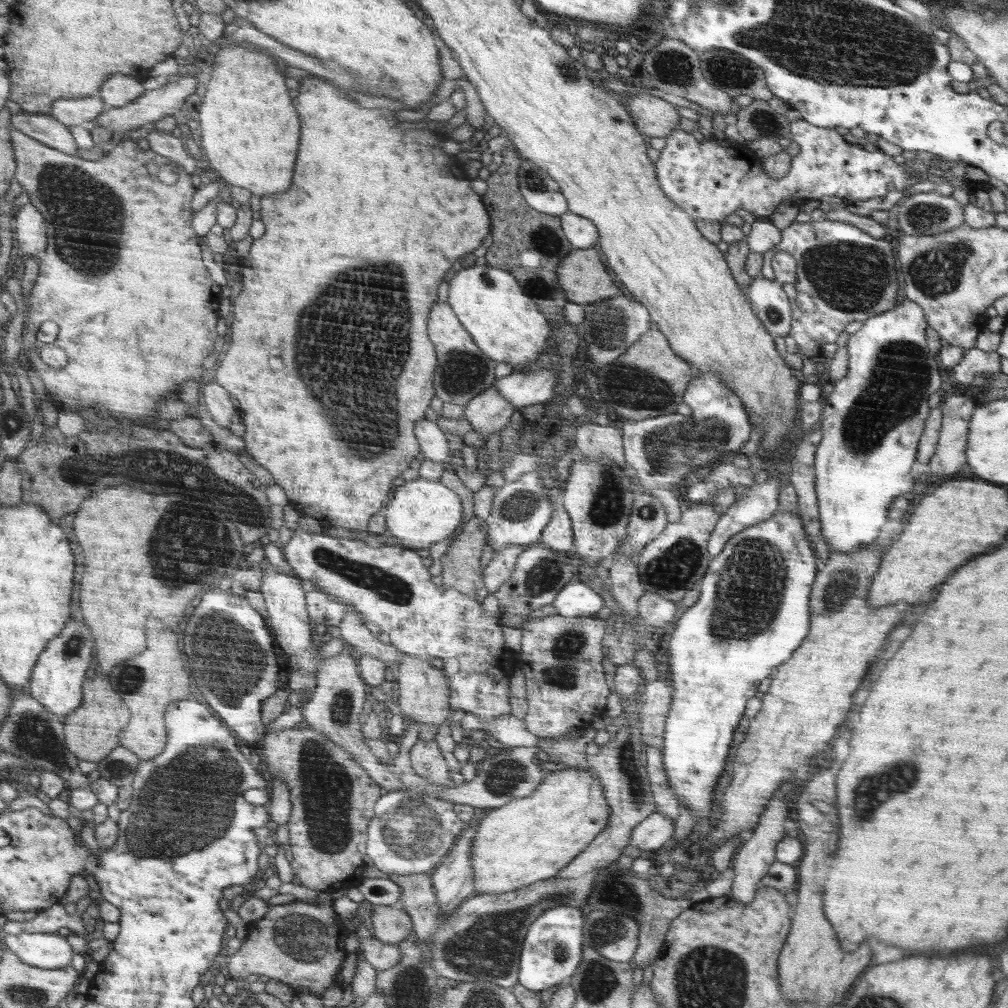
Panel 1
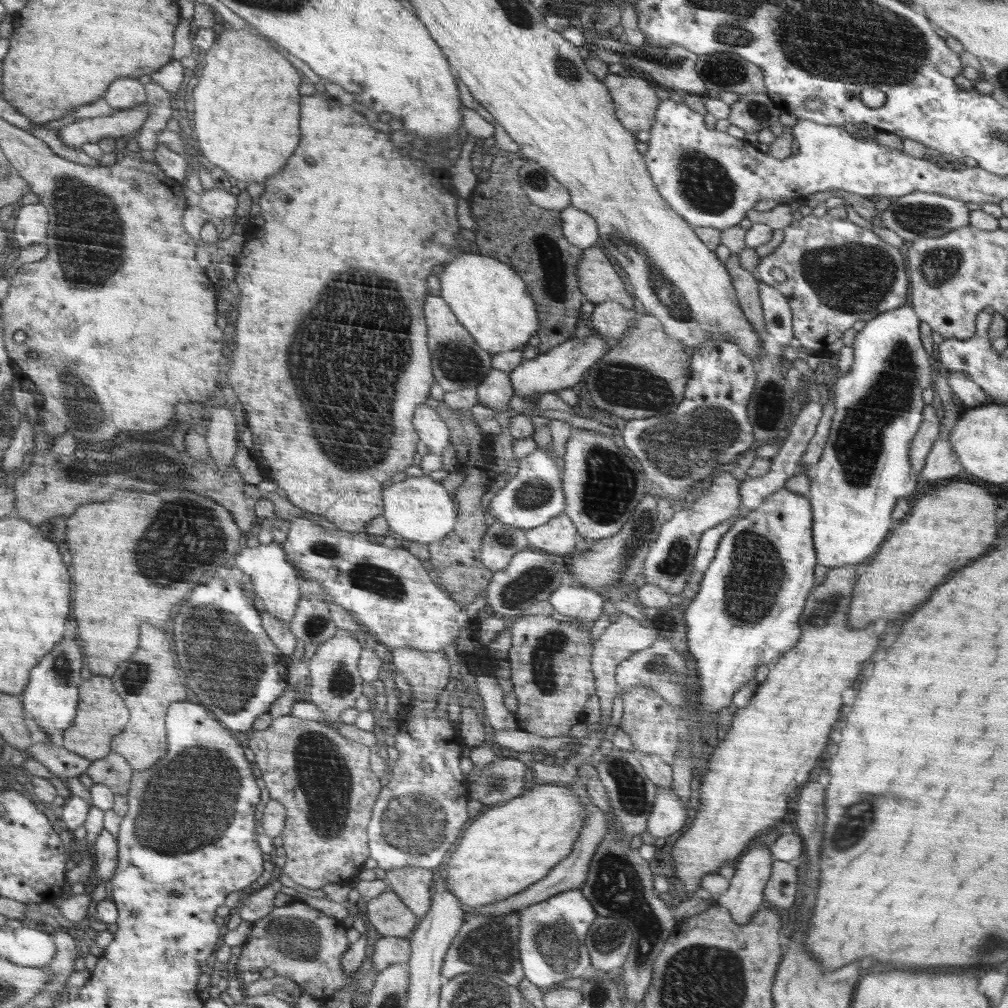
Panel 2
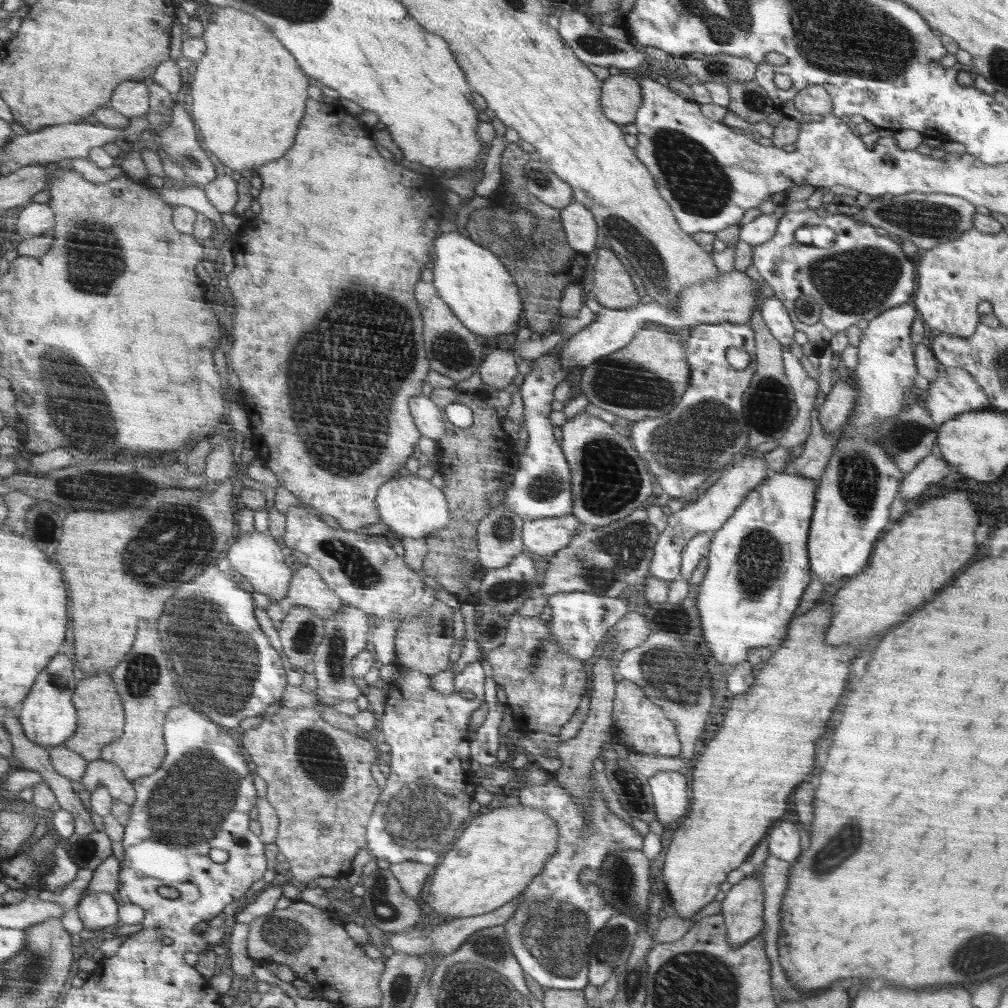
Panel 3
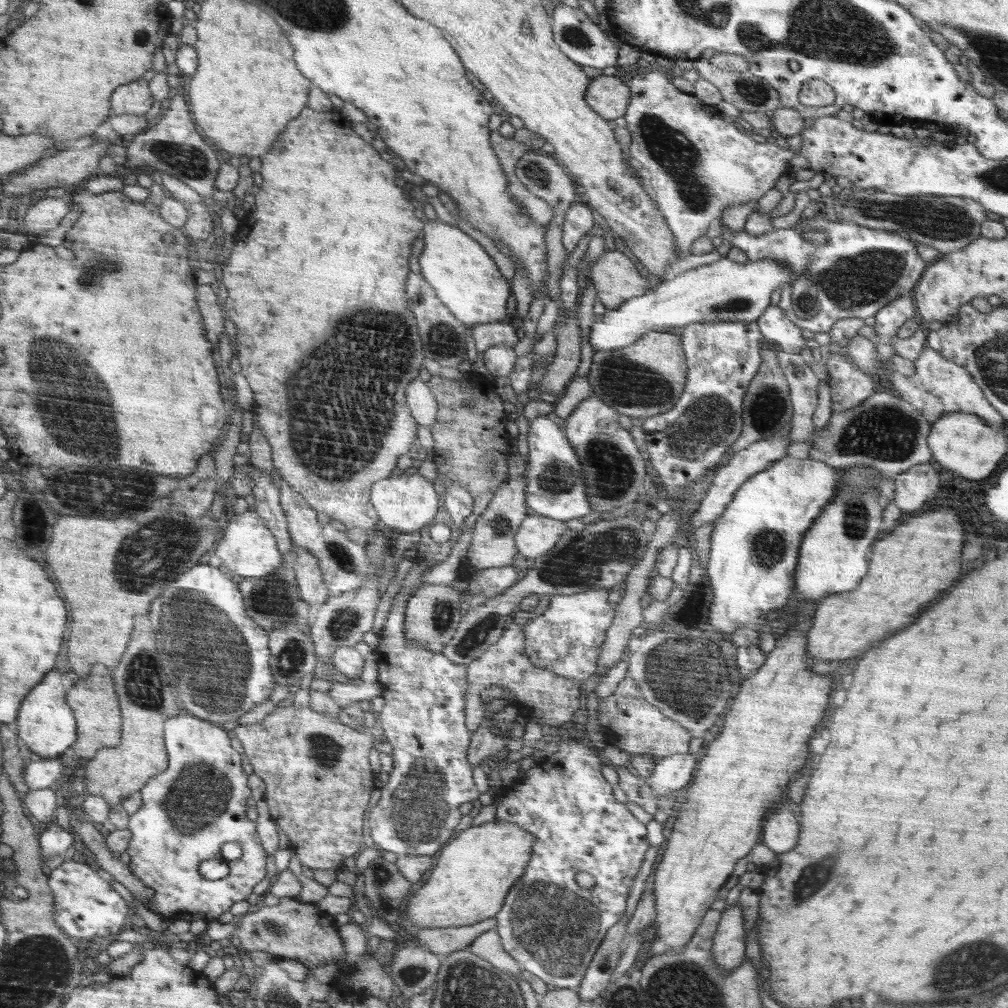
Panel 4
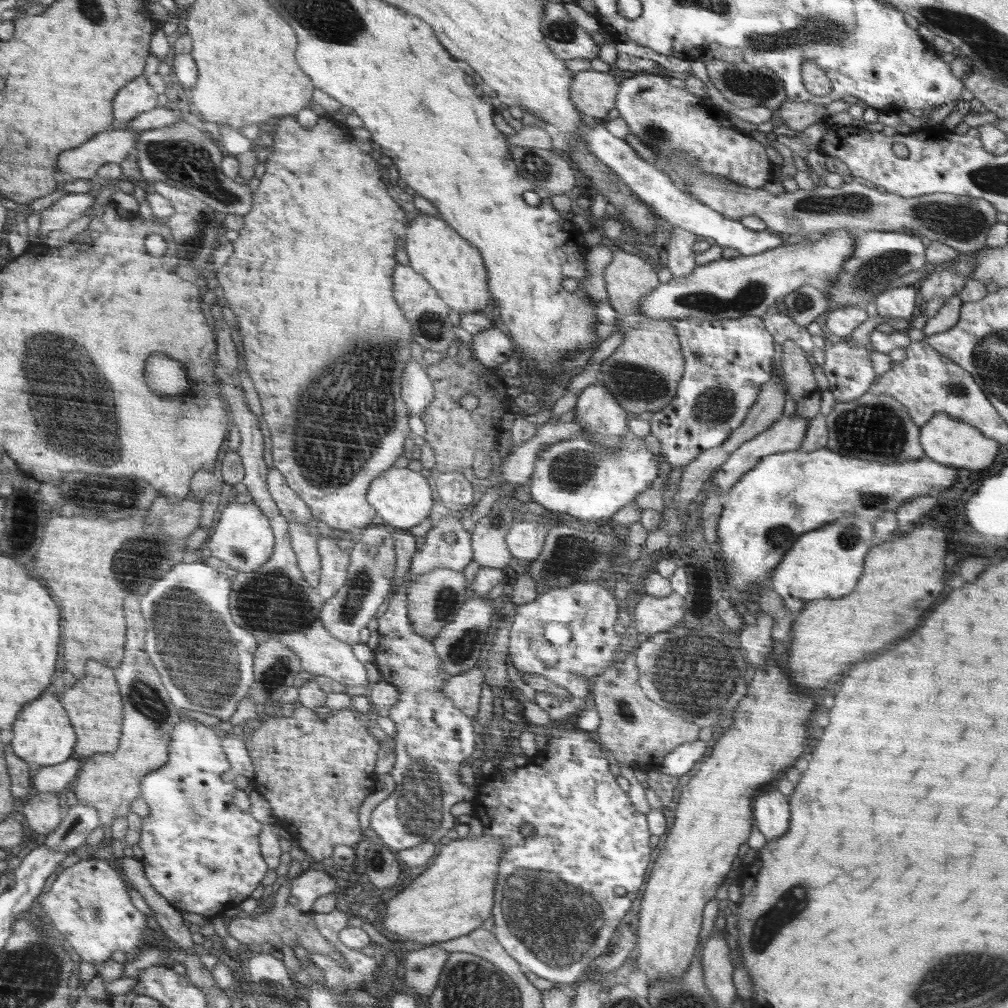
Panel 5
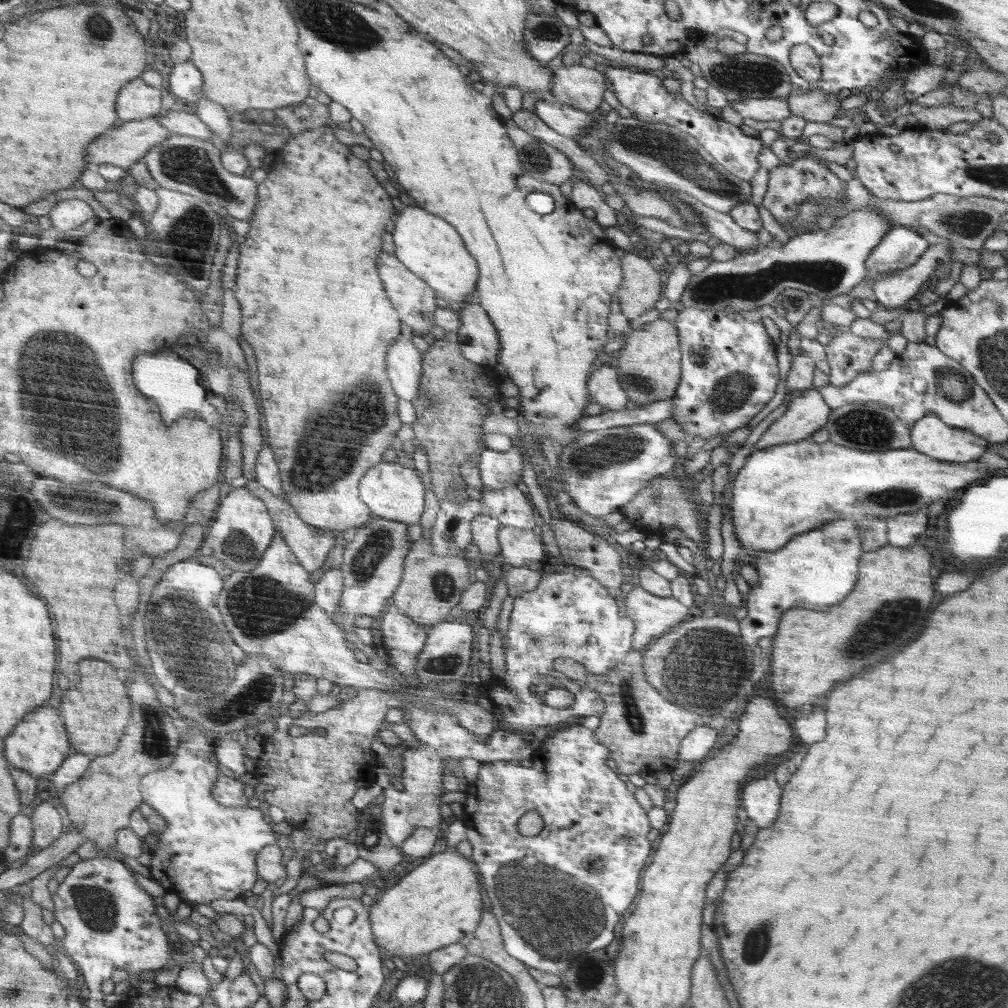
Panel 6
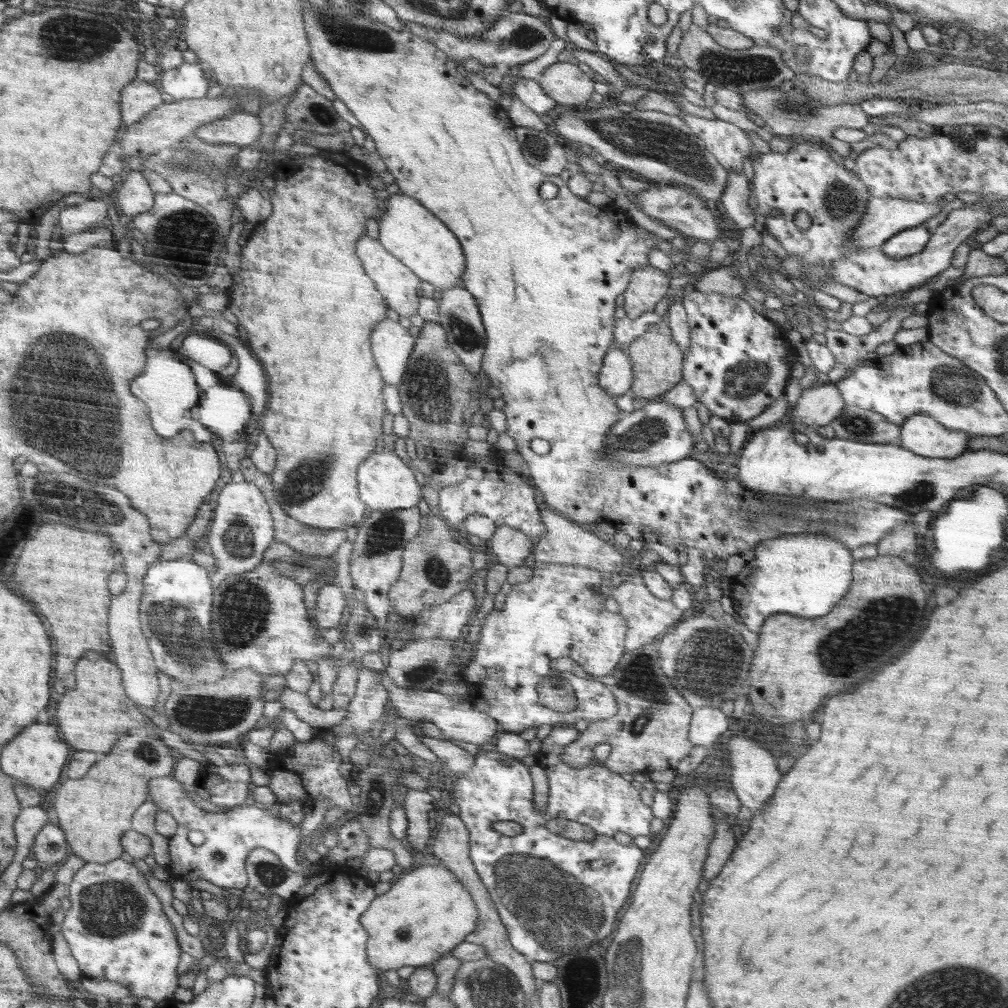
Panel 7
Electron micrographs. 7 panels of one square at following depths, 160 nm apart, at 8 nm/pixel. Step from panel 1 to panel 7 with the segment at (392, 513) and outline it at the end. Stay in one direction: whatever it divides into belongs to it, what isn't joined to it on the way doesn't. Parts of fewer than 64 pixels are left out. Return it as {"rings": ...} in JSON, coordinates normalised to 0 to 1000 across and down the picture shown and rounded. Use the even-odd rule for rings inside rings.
{"rings":[[[381,445],[372,448],[361,462],[357,462],[356,493],[364,499],[365,506],[395,506],[409,504],[417,500],[417,480],[411,476],[409,463],[405,462],[393,449]]]}

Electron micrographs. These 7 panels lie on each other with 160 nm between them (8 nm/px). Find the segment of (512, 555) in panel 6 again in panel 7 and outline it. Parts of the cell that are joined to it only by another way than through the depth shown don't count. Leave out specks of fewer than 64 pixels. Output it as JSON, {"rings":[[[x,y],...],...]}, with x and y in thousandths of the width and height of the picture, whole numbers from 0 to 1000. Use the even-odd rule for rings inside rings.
{"rings":[[[504,521],[493,523],[487,533],[487,549],[505,565],[519,562],[529,548],[531,535]]]}

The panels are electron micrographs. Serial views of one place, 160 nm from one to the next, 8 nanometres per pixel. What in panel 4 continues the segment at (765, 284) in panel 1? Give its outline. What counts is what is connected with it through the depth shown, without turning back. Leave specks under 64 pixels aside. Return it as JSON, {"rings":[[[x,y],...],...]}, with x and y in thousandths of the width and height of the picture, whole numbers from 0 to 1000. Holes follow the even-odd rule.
{"rings":[[[772,303],[762,304],[750,318],[759,337],[770,341],[773,347],[788,350],[800,343],[801,337],[796,334],[795,325]]]}

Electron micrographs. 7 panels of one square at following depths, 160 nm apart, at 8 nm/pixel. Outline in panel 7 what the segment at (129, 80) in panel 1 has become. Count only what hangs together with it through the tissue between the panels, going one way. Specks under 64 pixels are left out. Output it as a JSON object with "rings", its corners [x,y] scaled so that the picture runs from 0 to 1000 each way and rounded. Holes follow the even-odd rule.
{"rings":[[[136,77],[123,89],[123,124],[137,124],[142,117],[161,104],[161,95],[155,83]]]}

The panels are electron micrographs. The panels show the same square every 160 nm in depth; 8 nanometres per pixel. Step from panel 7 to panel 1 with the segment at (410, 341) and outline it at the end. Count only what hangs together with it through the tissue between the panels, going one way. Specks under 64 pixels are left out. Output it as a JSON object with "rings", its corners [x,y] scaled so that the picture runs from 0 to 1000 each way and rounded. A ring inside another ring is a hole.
{"rings":[[[421,416],[415,419],[412,428],[419,443],[419,452],[430,458],[438,458],[444,454],[444,437],[435,420]]]}

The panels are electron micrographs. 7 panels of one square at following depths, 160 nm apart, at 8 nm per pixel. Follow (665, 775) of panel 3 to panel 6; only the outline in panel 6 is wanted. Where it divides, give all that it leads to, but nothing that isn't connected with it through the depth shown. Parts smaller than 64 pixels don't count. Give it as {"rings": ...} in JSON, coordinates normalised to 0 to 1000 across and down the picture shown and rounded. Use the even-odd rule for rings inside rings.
{"rings":[[[694,720],[687,724],[685,728],[678,732],[671,760],[673,760],[673,756],[678,758],[679,756],[688,756],[704,750],[707,747],[706,740],[710,736],[710,730],[712,730],[712,726],[702,724],[702,720]]]}

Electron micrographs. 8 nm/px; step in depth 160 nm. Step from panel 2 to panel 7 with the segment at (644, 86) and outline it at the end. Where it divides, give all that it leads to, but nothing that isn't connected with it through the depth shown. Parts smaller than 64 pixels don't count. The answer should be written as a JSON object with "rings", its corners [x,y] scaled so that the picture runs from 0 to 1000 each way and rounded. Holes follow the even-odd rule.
{"rings":[[[552,62],[538,69],[533,78],[536,86],[556,104],[583,103],[589,93],[589,81],[581,75],[573,64],[566,62]]]}

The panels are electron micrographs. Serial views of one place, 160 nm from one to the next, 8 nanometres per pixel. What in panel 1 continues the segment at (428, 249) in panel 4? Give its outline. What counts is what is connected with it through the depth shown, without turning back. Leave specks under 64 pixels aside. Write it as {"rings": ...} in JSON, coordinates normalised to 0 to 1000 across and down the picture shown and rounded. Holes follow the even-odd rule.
{"rings":[[[468,264],[464,268],[456,268],[448,280],[446,280],[446,298],[448,306],[455,314],[455,318],[467,330],[472,343],[479,347],[480,351],[491,356],[492,359],[504,360],[510,367],[521,367],[526,361],[531,363],[530,357],[540,349],[542,337],[549,333],[549,327],[543,313],[535,307],[535,303],[520,289],[520,286],[508,276],[508,272],[484,266],[484,264]]]}

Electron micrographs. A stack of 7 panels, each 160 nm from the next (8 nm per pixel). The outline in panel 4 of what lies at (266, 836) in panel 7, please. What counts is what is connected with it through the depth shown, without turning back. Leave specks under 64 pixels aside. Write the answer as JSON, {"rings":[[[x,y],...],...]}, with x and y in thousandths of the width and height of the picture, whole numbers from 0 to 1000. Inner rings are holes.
{"rings":[[[179,708],[179,710],[167,712],[167,718],[165,718],[165,722],[163,722],[163,729],[169,756],[162,767],[151,771],[137,786],[140,789],[142,797],[134,807],[128,809],[126,822],[131,826],[131,831],[129,831],[129,837],[127,837],[125,845],[129,848],[128,862],[131,864],[131,867],[143,875],[147,881],[153,882],[154,888],[151,889],[146,897],[148,903],[163,912],[169,914],[172,912],[181,913],[185,919],[190,919],[202,913],[216,912],[218,907],[222,907],[222,905],[228,903],[228,899],[230,899],[232,895],[244,893],[244,889],[250,887],[250,881],[252,881],[258,873],[262,873],[262,869],[264,869],[264,845],[262,845],[263,841],[260,841],[261,837],[258,835],[257,829],[254,829],[254,816],[244,812],[244,794],[248,792],[248,781],[245,777],[247,770],[244,769],[244,766],[240,763],[238,748],[236,748],[229,739],[230,729],[221,722],[218,722],[218,719],[215,717],[200,714],[195,710],[190,710],[190,708]],[[226,835],[232,835],[238,838],[240,842],[239,851],[224,854],[227,864],[223,871],[218,871],[218,873],[206,873],[202,871],[197,866],[197,857],[207,851],[220,852],[218,842]]]}

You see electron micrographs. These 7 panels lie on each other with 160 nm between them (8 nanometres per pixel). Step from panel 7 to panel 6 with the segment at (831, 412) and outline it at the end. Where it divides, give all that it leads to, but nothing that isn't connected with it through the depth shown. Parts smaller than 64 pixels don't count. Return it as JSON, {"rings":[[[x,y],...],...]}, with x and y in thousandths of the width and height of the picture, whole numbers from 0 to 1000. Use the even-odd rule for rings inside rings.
{"rings":[[[806,385],[784,393],[781,407],[754,433],[746,449],[804,434],[817,425],[823,410],[824,404],[813,386]]]}

